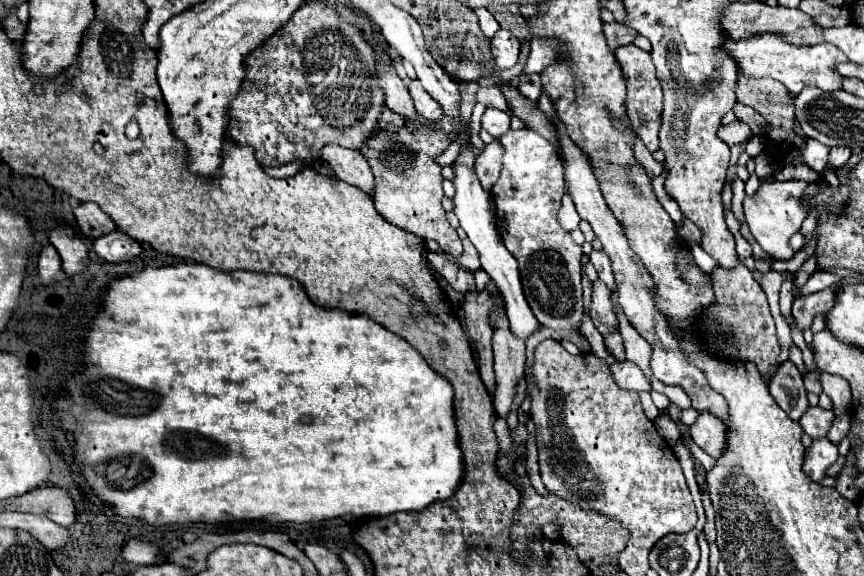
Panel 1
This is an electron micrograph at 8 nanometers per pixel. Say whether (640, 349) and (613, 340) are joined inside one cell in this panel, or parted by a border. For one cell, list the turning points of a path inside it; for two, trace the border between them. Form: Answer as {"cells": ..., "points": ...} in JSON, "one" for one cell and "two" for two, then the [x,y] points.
{"cells":"two","points":[[618,327],[620,329],[620,334],[622,335],[624,341],[626,359]]}

